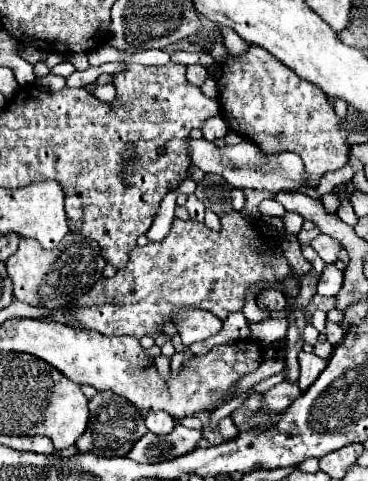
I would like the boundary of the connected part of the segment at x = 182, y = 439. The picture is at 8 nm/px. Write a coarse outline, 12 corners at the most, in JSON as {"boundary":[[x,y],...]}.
{"boundary":[[176,425],[146,433],[126,453],[136,463],[160,463],[196,449],[202,431]]}

